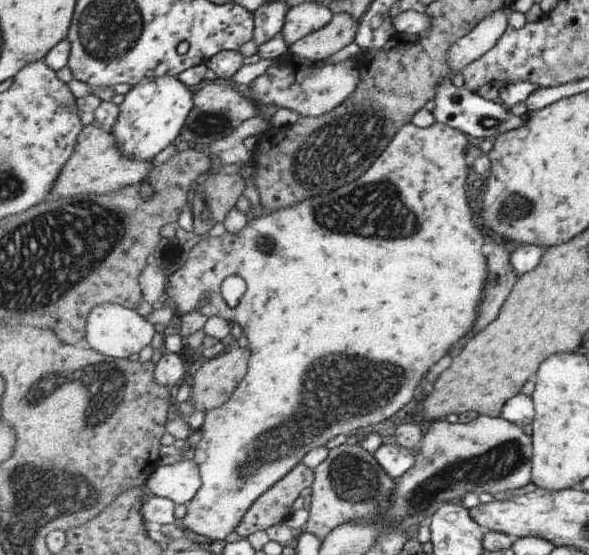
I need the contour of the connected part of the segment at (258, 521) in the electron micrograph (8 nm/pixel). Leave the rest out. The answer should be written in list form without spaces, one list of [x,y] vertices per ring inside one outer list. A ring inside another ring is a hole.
[[[303,462],[275,485],[268,493],[260,496],[247,516],[235,531],[238,538],[248,538],[255,531],[265,531],[286,521],[294,511],[294,502],[302,490],[315,484],[315,470]]]

